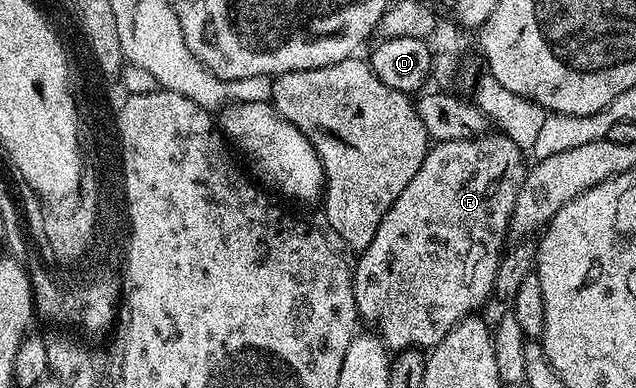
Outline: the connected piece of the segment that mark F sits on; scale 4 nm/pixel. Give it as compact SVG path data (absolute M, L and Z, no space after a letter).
M484 134L476 136L474 140L441 140L434 146L428 147L425 162L421 162L421 170L413 174L413 182L401 190L397 202L389 206L385 218L381 218L381 226L377 226L377 234L373 234L373 242L363 252L358 253L353 264L353 294L357 302L357 310L364 321L372 324L374 331L380 340L391 350L402 350L414 348L416 350L430 350L436 348L449 334L449 330L456 328L466 316L478 313L479 307L488 299L492 299L495 291L495 275L498 272L501 253L504 251L509 229L511 227L511 215L514 210L514 203L517 202L518 191L521 190L525 165L523 166L524 149L517 146L506 134L495 134L491 136Z

